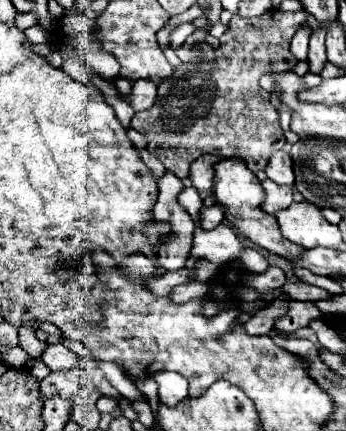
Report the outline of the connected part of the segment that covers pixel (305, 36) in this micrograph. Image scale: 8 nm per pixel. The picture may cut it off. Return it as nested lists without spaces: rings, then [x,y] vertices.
[[[303,24],[297,34],[291,40],[291,52],[297,56],[297,60],[305,60],[307,58],[307,44],[309,44],[309,34],[311,28],[307,24]]]

